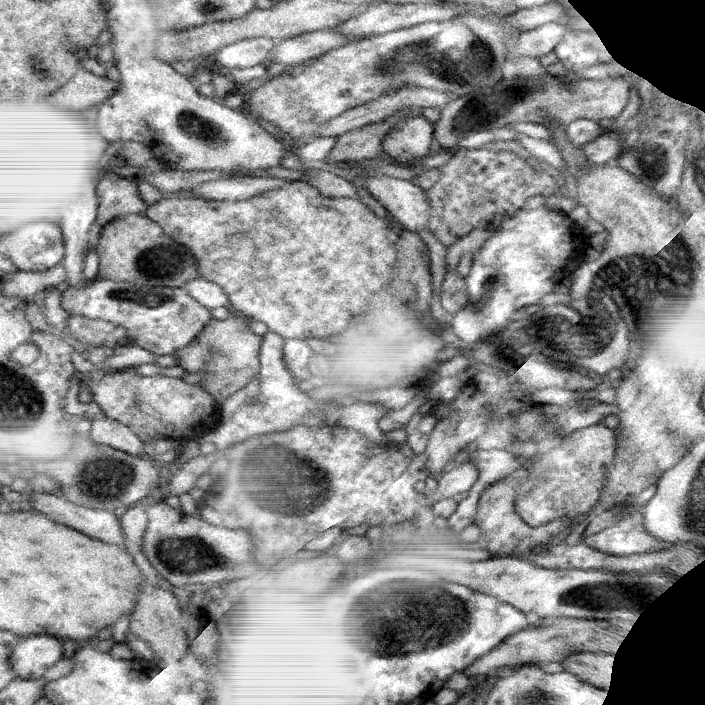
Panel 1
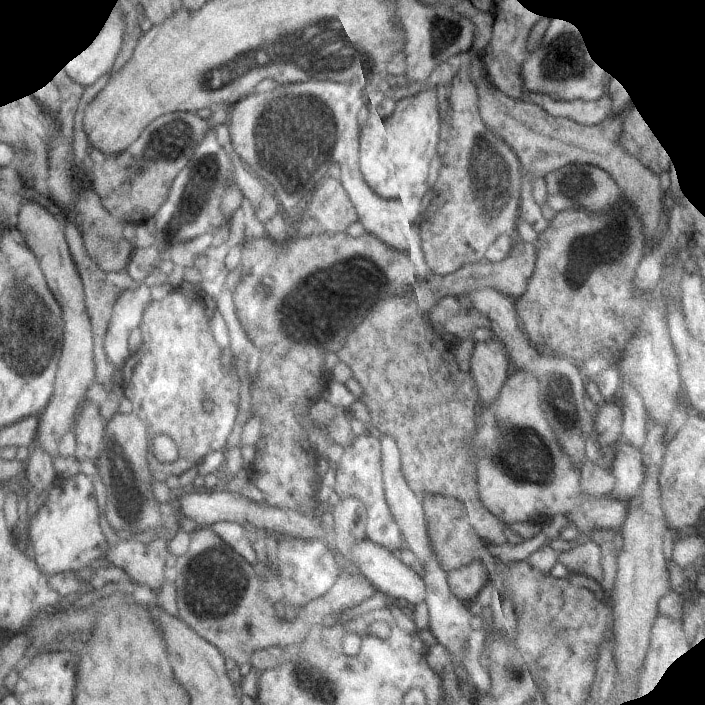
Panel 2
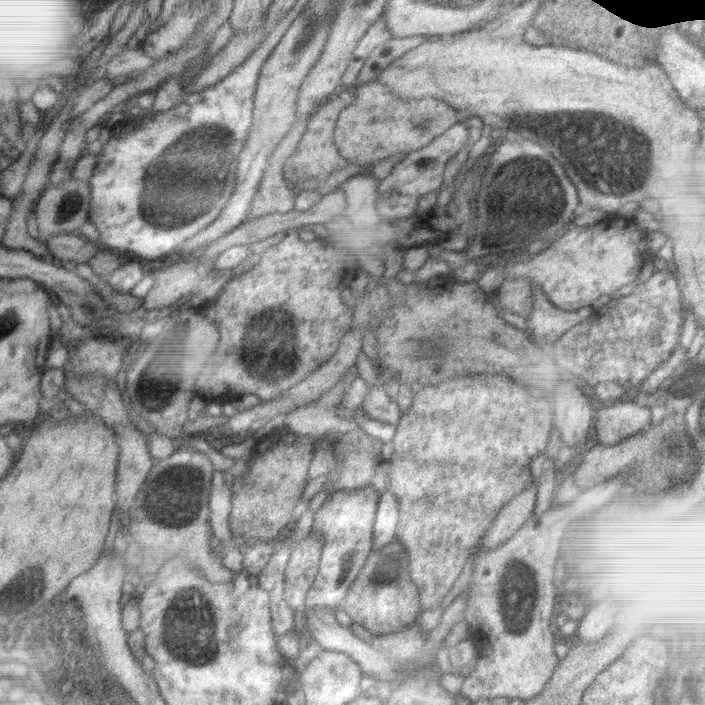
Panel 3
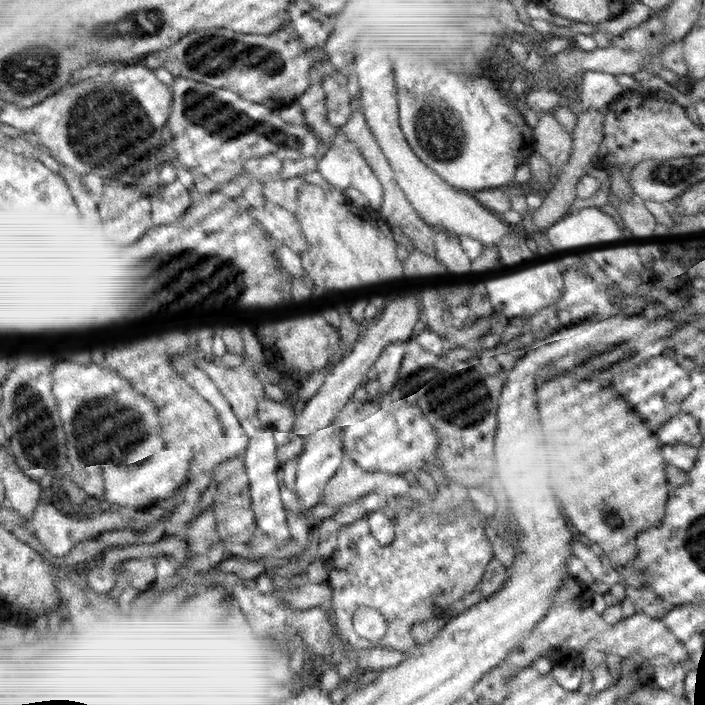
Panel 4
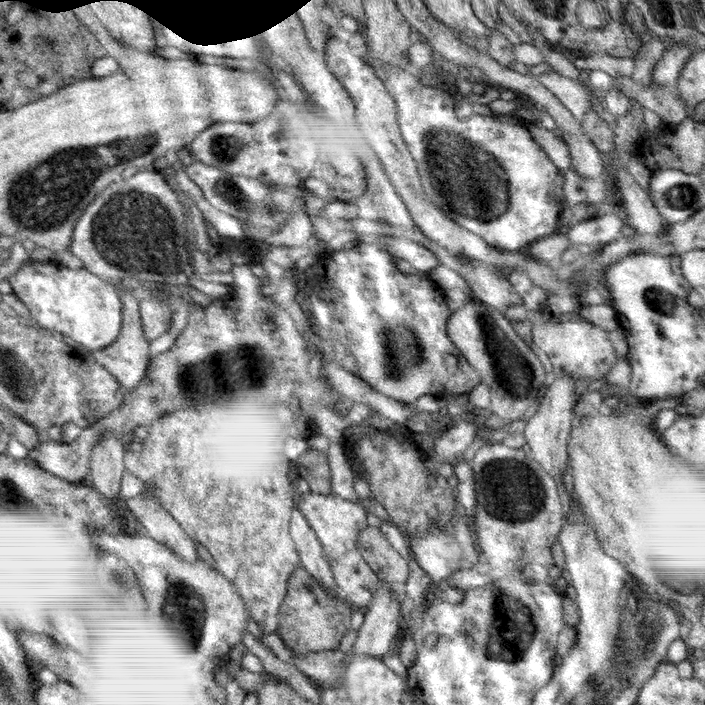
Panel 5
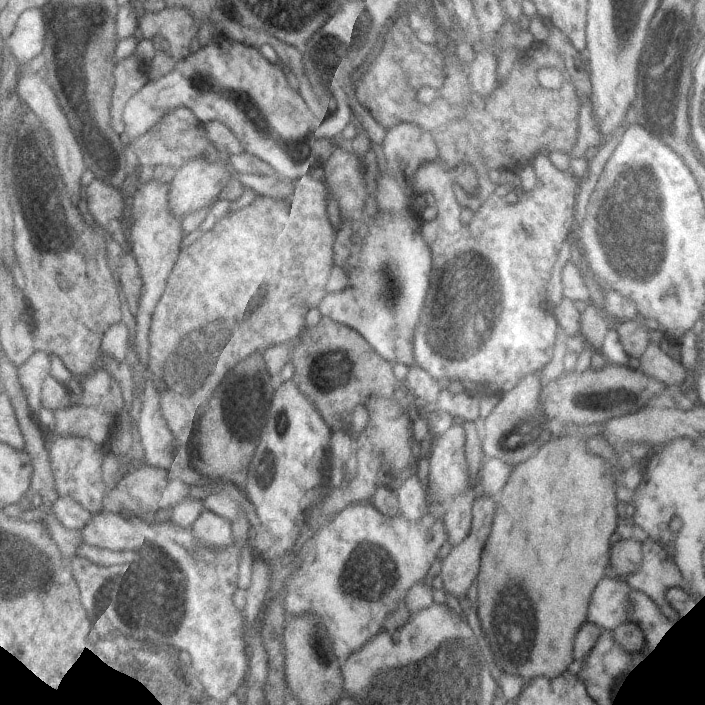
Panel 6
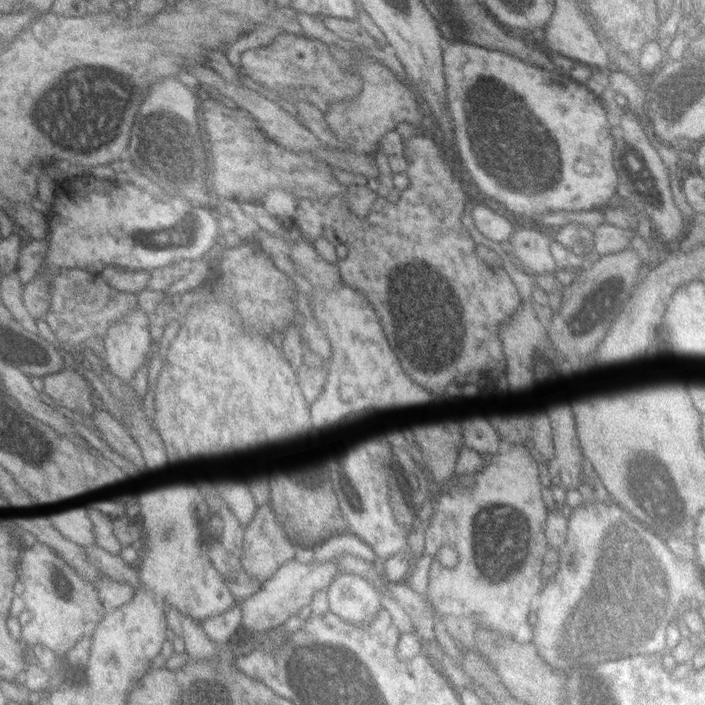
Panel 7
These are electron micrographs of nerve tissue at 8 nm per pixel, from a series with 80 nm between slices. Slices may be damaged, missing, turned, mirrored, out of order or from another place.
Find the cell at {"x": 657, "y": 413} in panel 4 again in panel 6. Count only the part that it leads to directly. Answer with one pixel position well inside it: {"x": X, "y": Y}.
{"x": 626, "y": 559}

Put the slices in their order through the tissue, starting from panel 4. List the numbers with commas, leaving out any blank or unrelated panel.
4, 2, 5, 3, 1, 7, 6

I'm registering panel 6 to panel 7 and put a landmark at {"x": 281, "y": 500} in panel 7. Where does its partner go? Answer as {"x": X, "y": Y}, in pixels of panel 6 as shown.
{"x": 204, "y": 435}

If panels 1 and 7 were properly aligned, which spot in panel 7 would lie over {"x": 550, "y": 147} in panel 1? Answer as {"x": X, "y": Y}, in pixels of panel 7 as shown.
{"x": 2, "y": 266}

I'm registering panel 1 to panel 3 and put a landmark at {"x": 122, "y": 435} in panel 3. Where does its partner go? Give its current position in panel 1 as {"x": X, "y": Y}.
{"x": 125, "y": 557}

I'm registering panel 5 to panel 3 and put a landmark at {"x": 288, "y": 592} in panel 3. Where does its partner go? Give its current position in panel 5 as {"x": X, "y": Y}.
{"x": 406, "y": 597}

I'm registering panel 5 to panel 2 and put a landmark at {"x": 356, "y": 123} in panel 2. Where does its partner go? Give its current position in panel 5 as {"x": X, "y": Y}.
{"x": 86, "y": 269}

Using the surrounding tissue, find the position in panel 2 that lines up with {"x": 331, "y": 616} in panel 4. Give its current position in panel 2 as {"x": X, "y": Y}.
{"x": 441, "y": 679}

